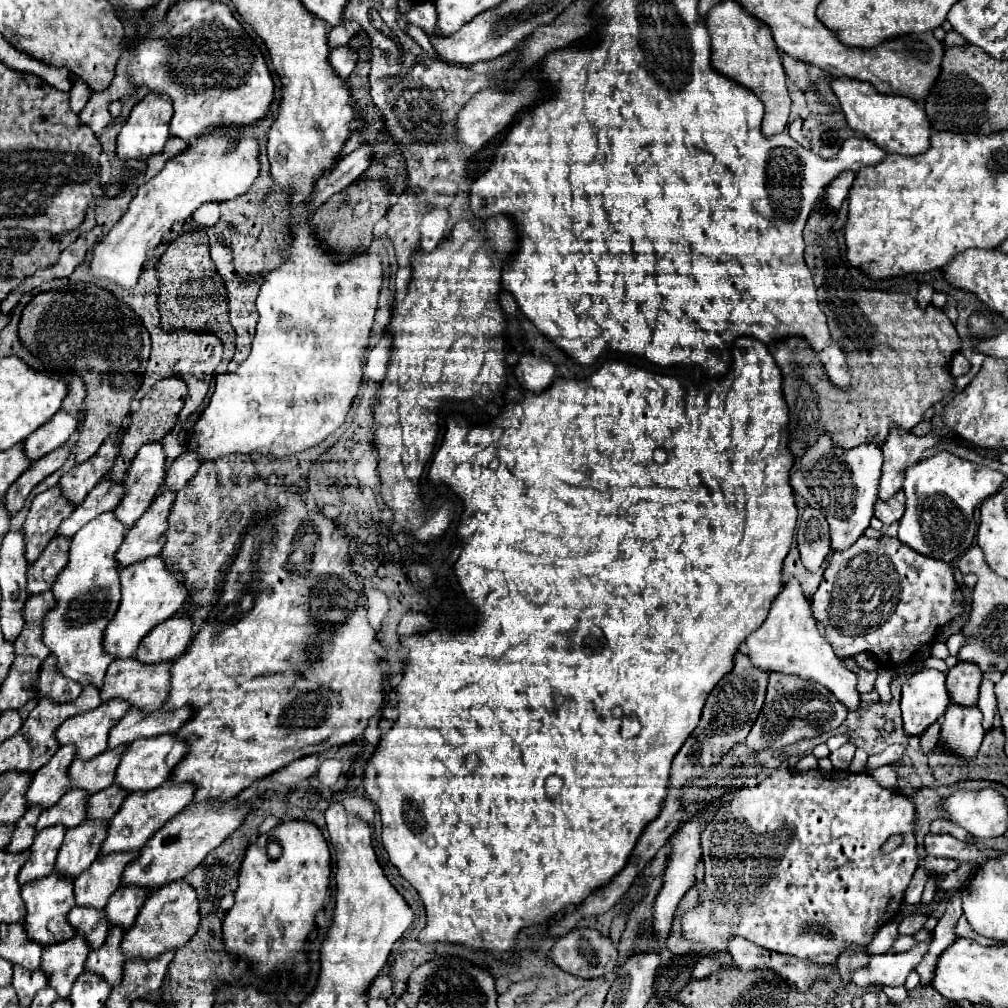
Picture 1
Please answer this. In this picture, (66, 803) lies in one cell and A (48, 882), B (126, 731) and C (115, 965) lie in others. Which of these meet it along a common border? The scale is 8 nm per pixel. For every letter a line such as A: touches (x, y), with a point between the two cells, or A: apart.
A: apart
B: apart
C: apart

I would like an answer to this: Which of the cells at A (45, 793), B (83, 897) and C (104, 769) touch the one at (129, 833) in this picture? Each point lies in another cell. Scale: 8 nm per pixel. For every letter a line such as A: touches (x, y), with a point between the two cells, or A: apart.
A: apart
B: touches (120, 852)
C: apart

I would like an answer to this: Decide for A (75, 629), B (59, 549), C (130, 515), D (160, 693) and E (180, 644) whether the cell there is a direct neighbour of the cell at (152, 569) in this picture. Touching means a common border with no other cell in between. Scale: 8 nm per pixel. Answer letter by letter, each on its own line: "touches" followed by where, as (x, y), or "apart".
A: touches (113, 616)
B: apart
C: apart
D: touches (124, 657)
E: touches (153, 628)

